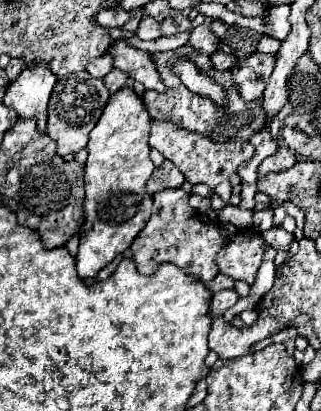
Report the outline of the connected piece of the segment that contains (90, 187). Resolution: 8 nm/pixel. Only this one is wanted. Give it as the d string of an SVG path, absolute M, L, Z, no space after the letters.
M124 87L122 91L118 91L118 95L112 95L110 103L106 103L104 107L100 121L90 133L90 143L88 143L90 155L86 161L86 175L84 175L84 181L86 181L84 215L86 219L80 231L80 249L76 255L78 275L82 279L96 277L116 255L124 253L152 215L152 195L146 191L146 183L154 171L154 163L150 161L148 135L150 135L150 115L142 99L134 93L134 89Z

